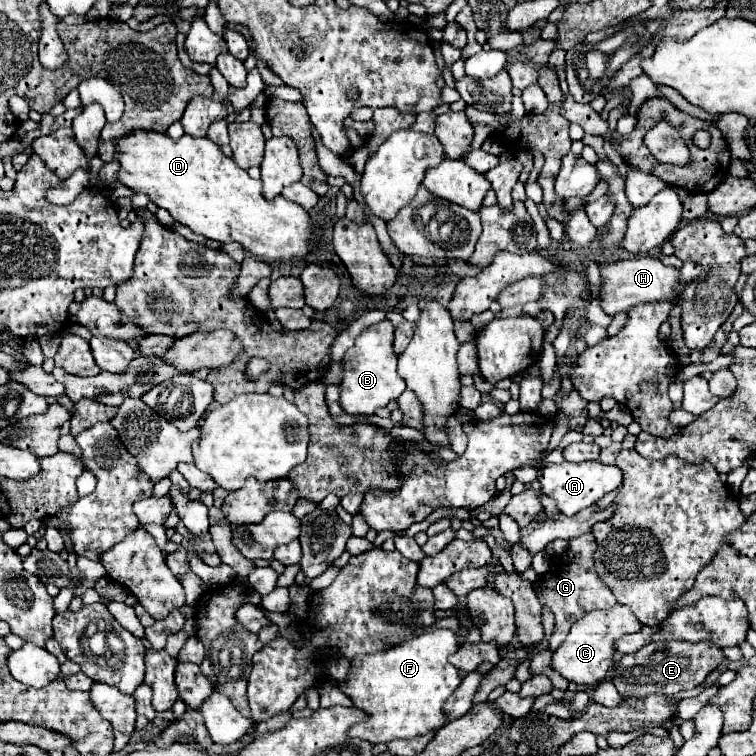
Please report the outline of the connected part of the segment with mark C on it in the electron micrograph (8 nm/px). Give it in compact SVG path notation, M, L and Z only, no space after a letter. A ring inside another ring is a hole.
M614 605L604 611L590 611L582 619L578 619L566 641L554 651L550 667L562 673L564 679L576 683L576 685L590 685L594 687L598 681L606 677L606 673L612 669L612 653L614 653L614 641L620 639L626 633L636 633L640 631L642 625L636 619L636 615L626 607L626 605Z

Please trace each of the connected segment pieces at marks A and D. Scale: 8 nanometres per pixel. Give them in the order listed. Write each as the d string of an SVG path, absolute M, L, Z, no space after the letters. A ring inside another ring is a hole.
M584 461L584 463L548 463L544 469L538 471L538 481L542 485L542 493L548 495L560 513L564 515L576 515L578 511L594 505L598 499L602 499L606 493L614 491L622 483L622 471L616 465L602 465L598 461Z
M132 131L132 135L122 135L116 141L116 157L120 163L118 181L122 181L128 189L136 193L146 193L156 207L166 209L174 221L188 225L194 233L204 235L206 239L220 243L240 243L248 253L256 255L262 261L278 261L292 257L306 257L314 247L310 239L314 235L314 227L310 223L310 215L296 203L278 195L274 201L266 201L262 197L262 181L256 181L248 175L248 171L240 169L234 159L222 155L220 147L210 139L198 139L190 135L182 135L180 139L172 139L166 133L152 131Z

